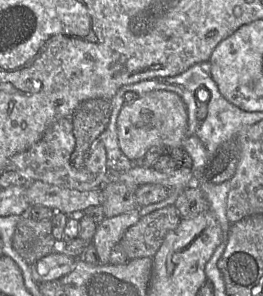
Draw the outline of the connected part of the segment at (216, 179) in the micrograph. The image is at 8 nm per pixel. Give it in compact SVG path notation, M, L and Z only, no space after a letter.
M230 139L221 144L212 155L209 155L202 169L202 177L212 184L228 181L234 176L239 161L240 148L237 140Z

